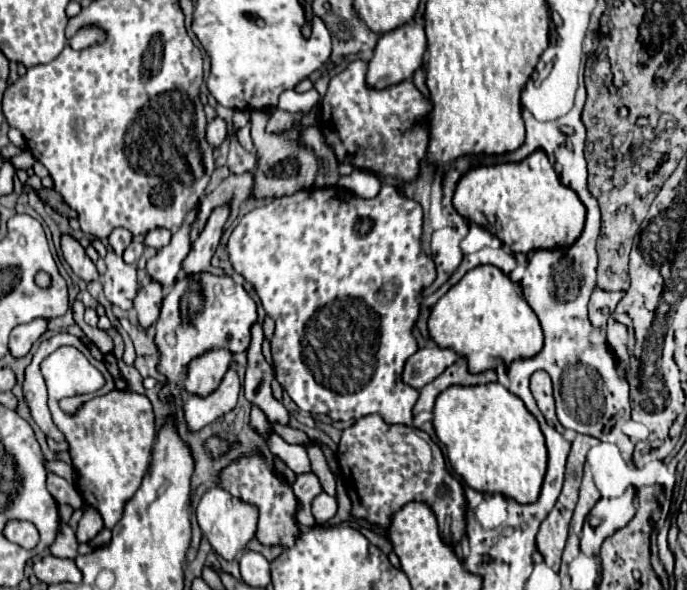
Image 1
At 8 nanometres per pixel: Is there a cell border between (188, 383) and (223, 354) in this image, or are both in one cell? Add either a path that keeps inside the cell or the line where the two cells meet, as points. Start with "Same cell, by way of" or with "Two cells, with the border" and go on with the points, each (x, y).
Same cell, by way of (189, 384), (200, 364)

